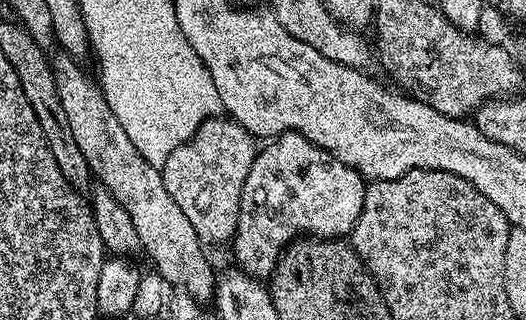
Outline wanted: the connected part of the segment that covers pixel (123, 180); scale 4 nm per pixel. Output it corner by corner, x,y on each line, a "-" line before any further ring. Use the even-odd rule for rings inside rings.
61,50
55,53
49,61
56,78
56,94
60,94
72,135
76,137
93,177
108,189
120,206
124,206
124,210
128,210
142,243
141,251
147,252
154,263
151,264
153,271
161,275
167,285
178,284
174,286
180,286
181,291
187,292
193,300
213,301
216,268
210,265
207,249
198,239
192,222
188,222
184,210
172,202
172,194
168,194
168,186
164,186
160,169
152,166
144,154
132,146
132,138
128,138
124,126
120,126
116,114
112,114
97,79
89,76
75,57

